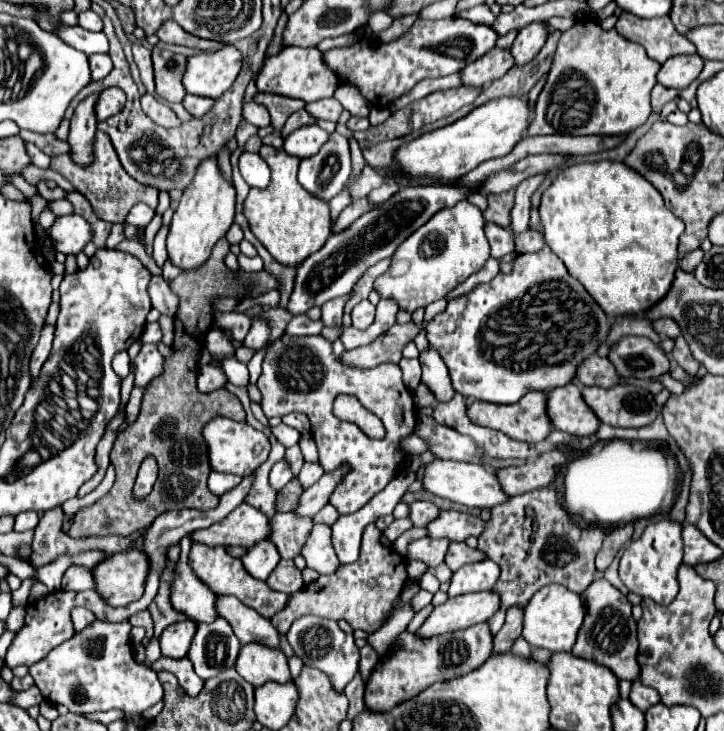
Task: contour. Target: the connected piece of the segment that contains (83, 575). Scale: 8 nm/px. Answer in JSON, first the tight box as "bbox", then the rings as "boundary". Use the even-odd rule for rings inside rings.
{"bbox":[62,564,96,590],"boundary":[[[72,564],[62,578],[64,590],[96,590],[96,578],[92,568]]]}

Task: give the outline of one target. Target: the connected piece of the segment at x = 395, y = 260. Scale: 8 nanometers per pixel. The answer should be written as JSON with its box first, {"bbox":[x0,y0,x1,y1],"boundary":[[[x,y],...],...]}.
{"bbox":[374,200,490,314],"boundary":[[[462,200],[454,208],[446,208],[446,212],[436,212],[422,228],[418,228],[418,232],[414,232],[414,236],[408,236],[398,246],[398,250],[392,256],[390,268],[376,278],[374,288],[380,292],[382,298],[394,298],[400,310],[408,310],[410,314],[416,308],[426,308],[430,302],[444,298],[470,274],[478,272],[484,266],[484,262],[490,258],[490,246],[484,234],[484,226],[486,226],[486,220],[482,216],[482,210],[472,206],[468,200]]]}

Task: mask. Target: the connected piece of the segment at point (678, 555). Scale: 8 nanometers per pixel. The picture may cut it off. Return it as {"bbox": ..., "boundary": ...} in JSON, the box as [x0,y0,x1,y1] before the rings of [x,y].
{"bbox":[620,518,682,604],"boundary":[[[672,518],[650,522],[644,534],[632,542],[620,558],[620,580],[624,586],[658,604],[670,604],[678,594],[678,568],[682,564],[682,524]]]}

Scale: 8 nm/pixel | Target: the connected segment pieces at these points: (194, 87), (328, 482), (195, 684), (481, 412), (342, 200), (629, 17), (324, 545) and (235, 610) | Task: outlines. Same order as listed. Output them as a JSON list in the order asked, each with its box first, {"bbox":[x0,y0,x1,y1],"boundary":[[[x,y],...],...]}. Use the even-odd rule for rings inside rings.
[{"bbox":[184,46,242,98],"boundary":[[[226,46],[218,52],[202,52],[188,58],[184,88],[188,94],[218,98],[234,84],[242,68],[242,54],[234,46]]]},{"bbox":[296,468,346,516],"boundary":[[[336,468],[334,472],[326,472],[316,484],[304,490],[296,512],[300,516],[314,516],[316,512],[320,512],[328,504],[330,492],[334,492],[334,488],[338,486],[338,480],[342,480],[344,474],[346,474],[346,468]]]},{"bbox":[152,658,204,696],"boundary":[[[158,658],[154,664],[152,664],[152,670],[154,672],[160,672],[160,670],[166,670],[166,672],[172,672],[180,686],[184,688],[184,692],[188,696],[198,696],[198,692],[202,690],[204,686],[204,680],[194,672],[192,664],[188,658],[180,658],[180,660],[172,660],[172,658]]]},{"bbox":[468,392,554,442],"boundary":[[[528,392],[526,396],[522,396],[518,402],[514,404],[490,404],[490,402],[472,402],[468,406],[468,416],[472,422],[482,424],[486,428],[504,432],[506,436],[514,438],[514,440],[524,440],[524,442],[540,442],[546,440],[548,434],[554,430],[554,426],[550,424],[550,416],[546,412],[546,392]]]},{"bbox":[328,190,350,226],"boundary":[[[344,190],[342,194],[338,194],[334,200],[330,200],[328,202],[330,204],[330,214],[332,214],[332,226],[334,226],[334,220],[338,218],[338,212],[346,206],[346,204],[350,204],[350,196],[348,196],[348,192]]]},{"bbox":[616,12,696,64],"boundary":[[[622,12],[618,22],[616,22],[616,30],[624,38],[642,44],[646,48],[646,54],[660,64],[664,64],[672,56],[696,52],[694,44],[688,42],[686,36],[682,36],[674,28],[674,24],[668,16],[638,18],[634,14]]]},{"bbox":[302,524,340,574],"boundary":[[[314,524],[314,528],[310,530],[310,536],[302,548],[302,556],[306,558],[306,564],[320,574],[336,572],[340,561],[335,551],[332,550],[328,524]]]},{"bbox":[218,596,278,648],"boundary":[[[218,596],[218,614],[226,616],[242,644],[262,642],[278,648],[278,630],[270,624],[270,620],[266,620],[252,608],[246,608],[238,598]]]}]

